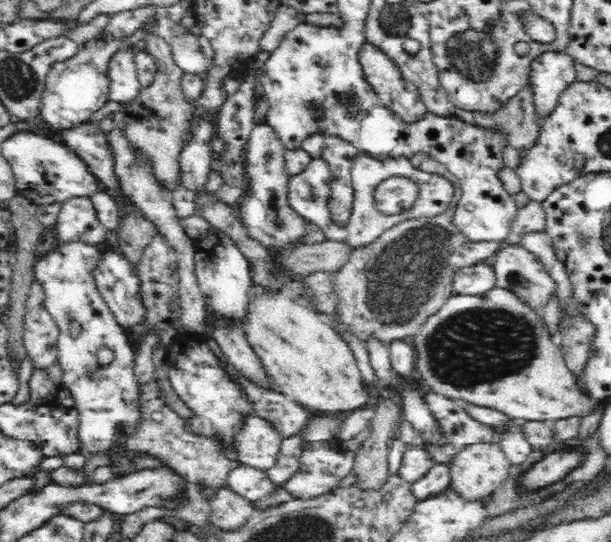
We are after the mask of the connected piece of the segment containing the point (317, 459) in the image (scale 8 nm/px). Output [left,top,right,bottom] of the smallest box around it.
[283,427,370,498]

